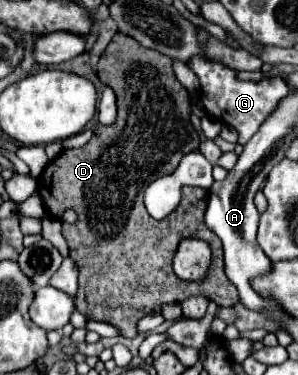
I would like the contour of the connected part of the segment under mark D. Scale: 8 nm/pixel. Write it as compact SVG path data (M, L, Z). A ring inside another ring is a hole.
M116 33L100 55L98 77L116 91L116 123L100 129L84 147L62 151L38 177L38 193L54 219L60 219L66 209L74 209L78 215L76 223L62 223L70 257L80 269L76 309L88 319L120 327L122 337L136 337L136 323L144 315L162 313L164 303L182 303L192 295L214 299L220 307L238 303L236 287L224 275L222 243L204 225L210 191L184 187L180 205L160 223L152 221L142 201L142 189L150 183L150 177L172 173L180 157L200 147L198 133L188 119L190 95L176 79L172 59L142 47L130 35ZM152 223L156 225L154 229L150 227ZM148 229L152 239L156 235L156 245L150 245ZM184 237L200 237L212 247L210 275L202 283L186 283L172 273L172 255L176 253L176 243ZM108 239L120 239L120 245L104 249L102 243Z

